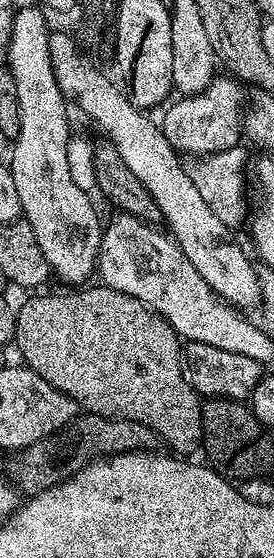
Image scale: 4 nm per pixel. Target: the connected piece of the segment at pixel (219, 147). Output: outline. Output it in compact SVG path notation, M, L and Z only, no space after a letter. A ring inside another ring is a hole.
M230 77L217 78L208 86L201 95L191 95L181 98L181 103L176 103L164 115L162 130L166 141L181 156L200 155L207 157L216 155L237 146L242 139L242 97L241 86Z

